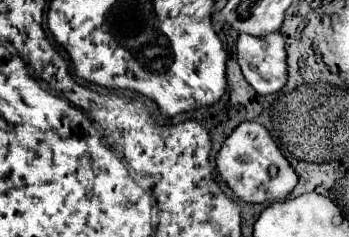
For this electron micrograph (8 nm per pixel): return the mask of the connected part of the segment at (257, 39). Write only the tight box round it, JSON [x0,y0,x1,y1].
[238,30,286,96]

